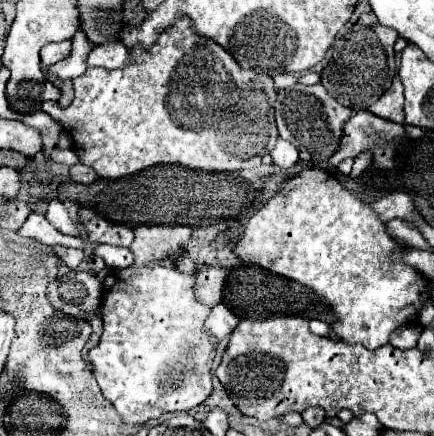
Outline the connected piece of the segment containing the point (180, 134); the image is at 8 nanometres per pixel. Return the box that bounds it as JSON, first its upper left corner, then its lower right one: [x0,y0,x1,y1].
[40,19,278,179]

